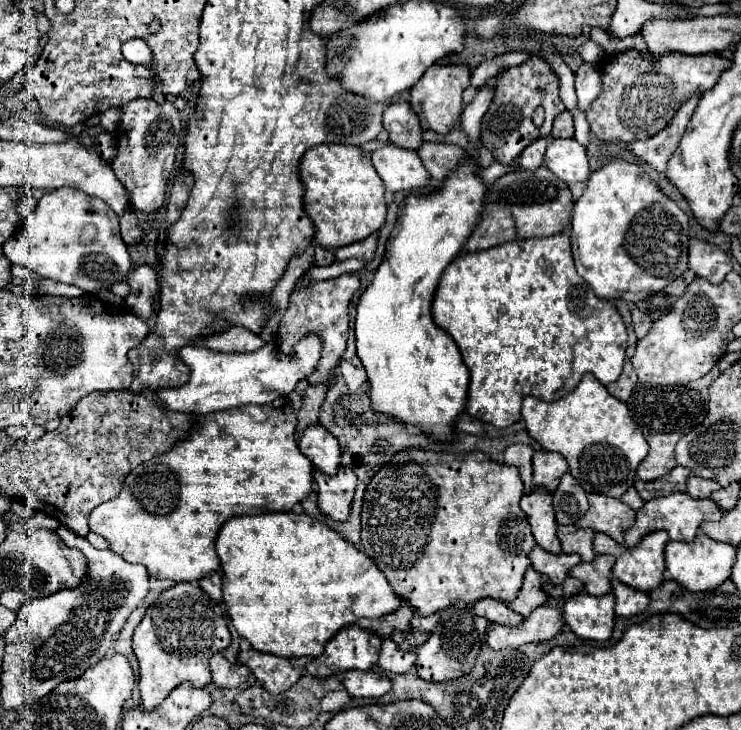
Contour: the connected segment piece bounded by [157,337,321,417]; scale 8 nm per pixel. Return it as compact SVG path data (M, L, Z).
M319 337L301 339L295 345L295 359L282 353L272 342L253 353L219 353L211 349L185 345L177 351L177 355L189 367L189 381L173 389L159 389L157 399L169 411L197 417L233 409L247 403L265 405L277 397L289 395L295 389L295 385L315 369L319 361L319 351L321 351Z

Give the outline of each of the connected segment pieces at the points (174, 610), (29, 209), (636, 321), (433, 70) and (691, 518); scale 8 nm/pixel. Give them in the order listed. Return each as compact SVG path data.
M181 581L181 583L175 583L171 589L163 591L157 597L157 601L151 607L147 607L145 617L141 619L141 623L133 633L133 653L139 661L141 707L145 711L155 709L183 681L191 681L195 687L205 687L207 683L211 683L209 659L211 655L229 647L229 643L231 643L231 635L223 619L221 607L195 581Z
M25 195L19 199L19 213L23 217L29 217L35 213L35 207L37 207L37 199L33 195Z
M633 309L631 311L631 317L633 317L633 327L635 327L635 335L637 335L637 339L643 339L645 335L647 335L647 331L651 329L651 319L645 315L645 313L641 313L639 309Z
M465 63L459 65L433 65L411 87L409 103L421 119L421 129L433 129L437 133L449 133L459 125L463 111L463 91L471 85L471 69Z
M671 493L671 495L665 495L665 497L657 497L657 499L647 501L637 511L637 517L635 517L635 523L631 525L631 529L623 531L625 545L633 547L633 545L637 545L637 541L643 535L647 535L651 531L659 531L659 529L667 531L671 541L693 541L701 521L719 521L721 515L723 515L721 509L711 499L693 499L687 493Z

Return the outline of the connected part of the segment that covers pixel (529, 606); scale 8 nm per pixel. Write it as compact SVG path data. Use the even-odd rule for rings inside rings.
M527 569L527 575L523 577L523 587L519 589L519 595L513 601L507 601L507 607L511 607L515 613L529 617L531 611L539 605L545 603L547 593L543 591L543 575L537 573L535 569Z

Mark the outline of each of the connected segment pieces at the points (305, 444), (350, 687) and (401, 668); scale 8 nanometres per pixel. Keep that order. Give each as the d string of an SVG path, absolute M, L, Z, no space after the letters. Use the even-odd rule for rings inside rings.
M311 425L299 439L301 453L327 475L335 475L341 463L341 449L337 439L321 425Z
M351 669L343 673L343 687L353 697L381 697L391 689L391 681L375 671Z
M383 639L383 649L379 655L379 667L391 673L405 673L413 669L415 653L403 651L393 639Z

